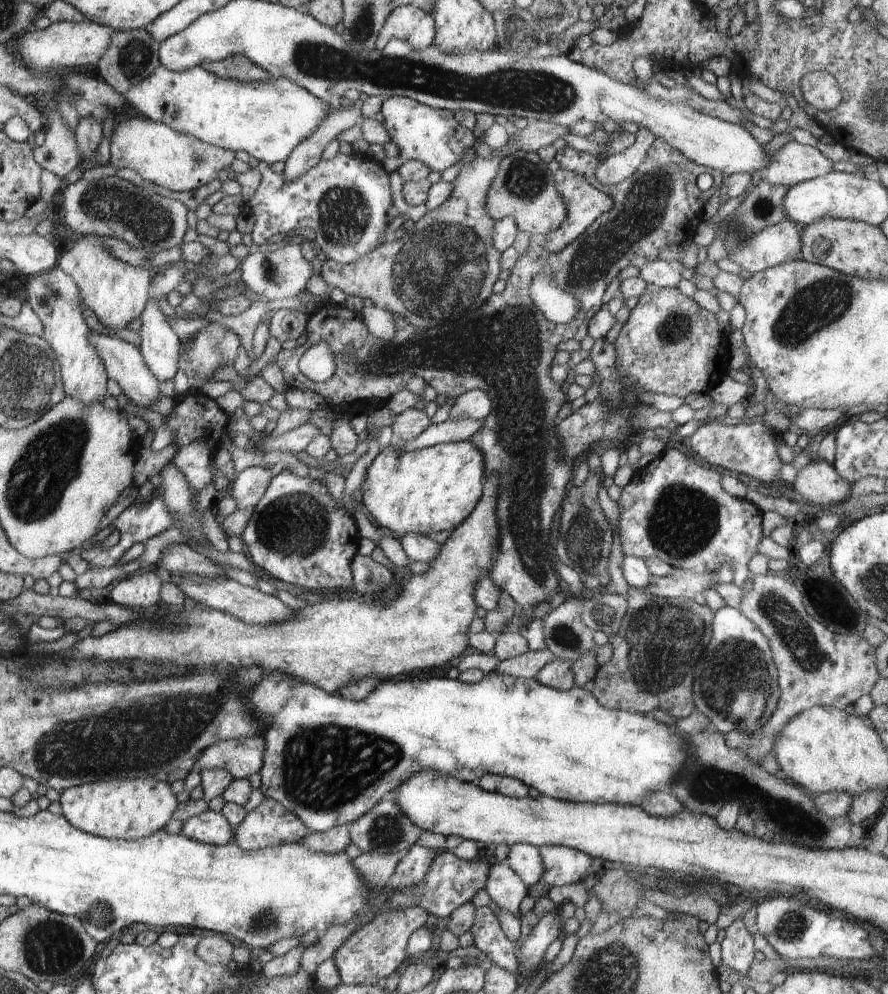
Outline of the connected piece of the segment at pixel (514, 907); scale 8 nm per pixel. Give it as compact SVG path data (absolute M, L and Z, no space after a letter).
M505 862L492 863L483 888L492 901L513 915L520 915L520 902L529 894L527 884Z

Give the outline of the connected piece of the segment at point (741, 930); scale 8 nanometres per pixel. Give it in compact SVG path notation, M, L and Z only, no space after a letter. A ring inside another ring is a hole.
M742 916L725 931L726 935L721 942L722 962L728 968L746 975L750 965L756 960L753 934L746 929Z

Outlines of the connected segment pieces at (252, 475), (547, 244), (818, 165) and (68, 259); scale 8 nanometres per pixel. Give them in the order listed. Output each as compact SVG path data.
M268 465L248 467L235 476L228 491L240 509L253 508L263 497L274 477L274 472Z
M558 169L554 174L556 190L566 203L567 215L562 224L540 238L542 248L550 254L559 253L565 246L576 240L602 213L605 213L615 202L615 198L594 188L588 182L587 175L575 173L566 169Z
M793 139L773 154L771 165L764 170L764 180L774 186L789 188L824 176L833 170L833 166L834 163L818 149Z
M80 235L74 247L68 249L57 260L57 266L69 273L81 290L86 308L110 330L122 330L134 318L142 316L149 302L153 271L134 267L115 259L96 235Z

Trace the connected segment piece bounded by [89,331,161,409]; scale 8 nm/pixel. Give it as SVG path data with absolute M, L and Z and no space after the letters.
M97 331L90 333L89 343L93 345L101 357L102 362L105 364L105 372L109 375L109 378L120 386L122 392L130 401L146 409L147 406L153 405L161 397L160 381L148 370L142 353L137 346L118 337L109 337Z

